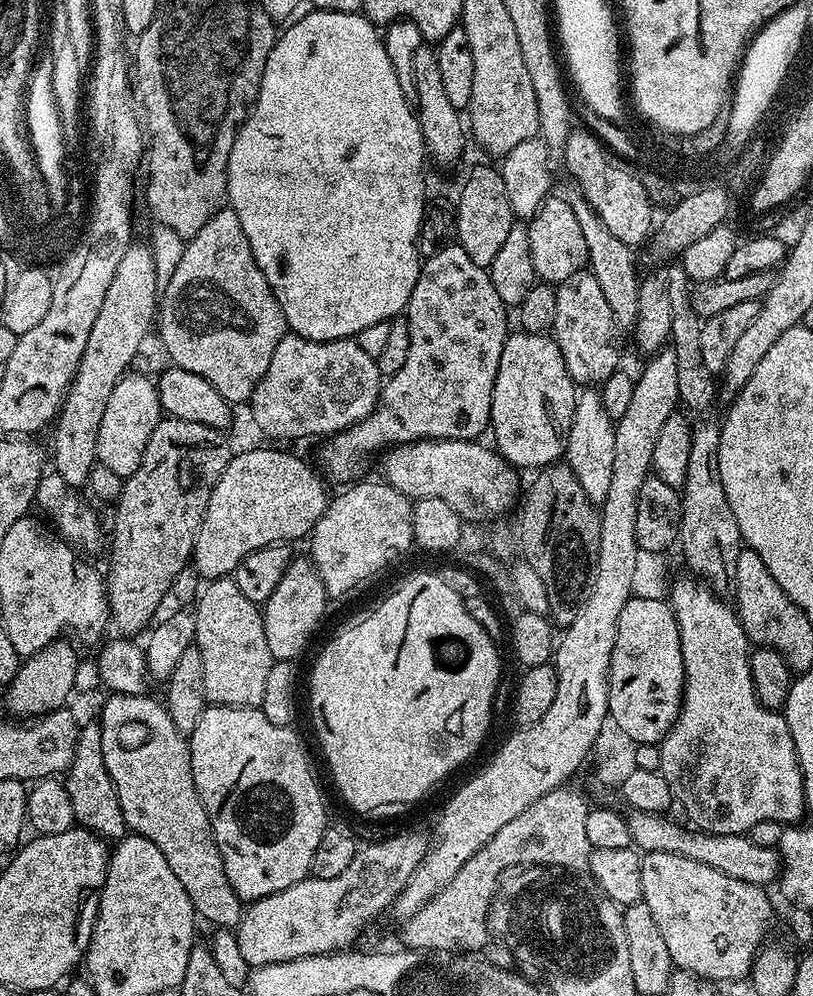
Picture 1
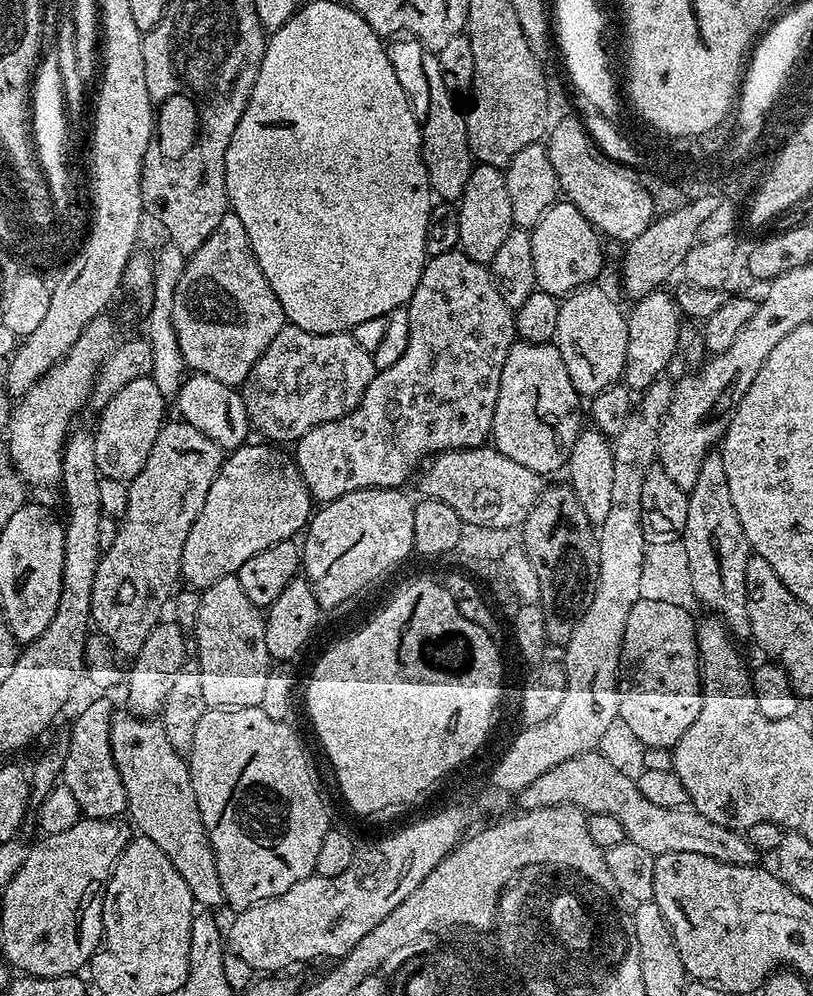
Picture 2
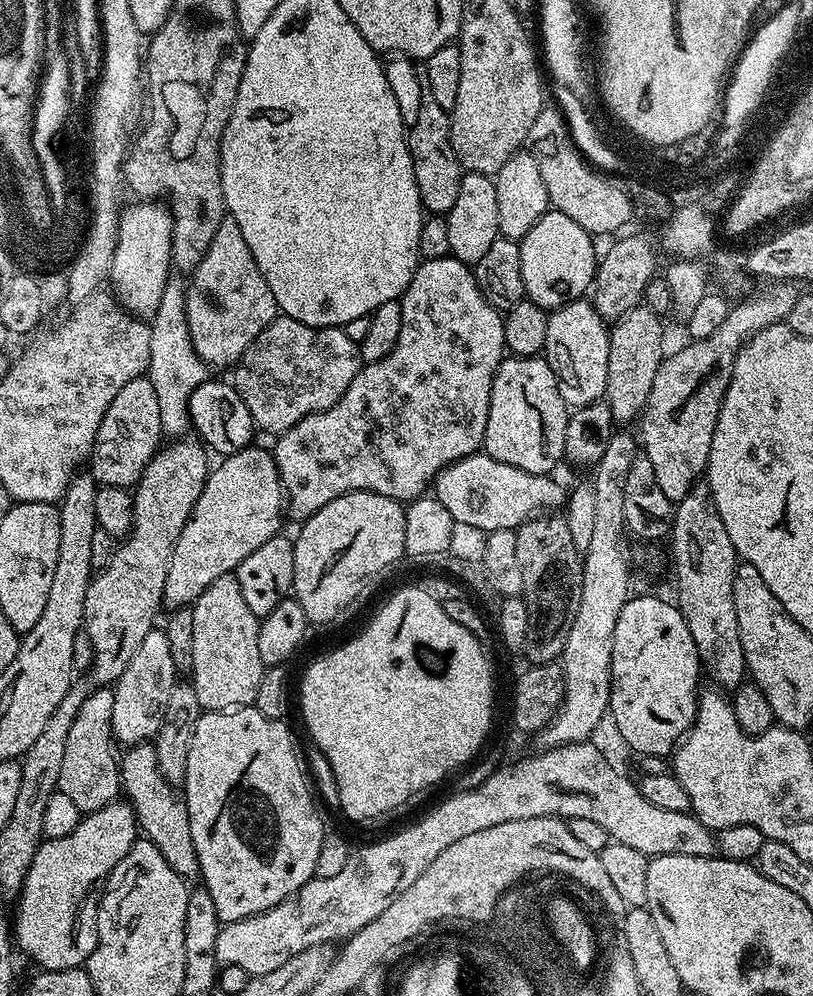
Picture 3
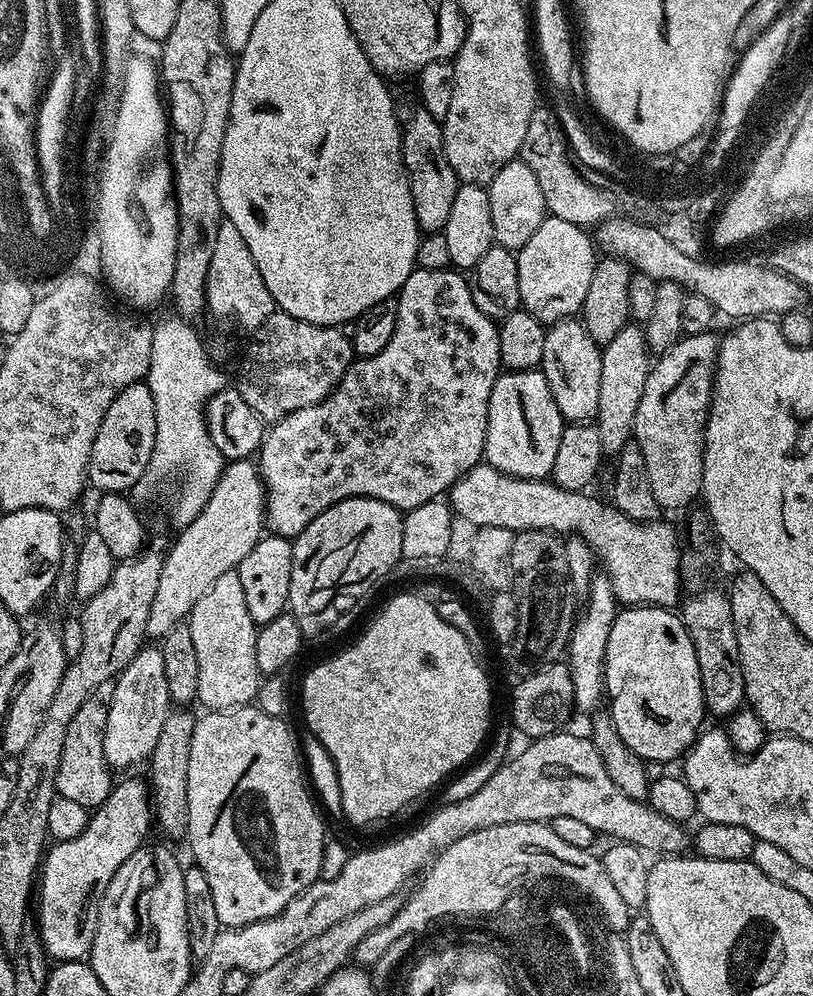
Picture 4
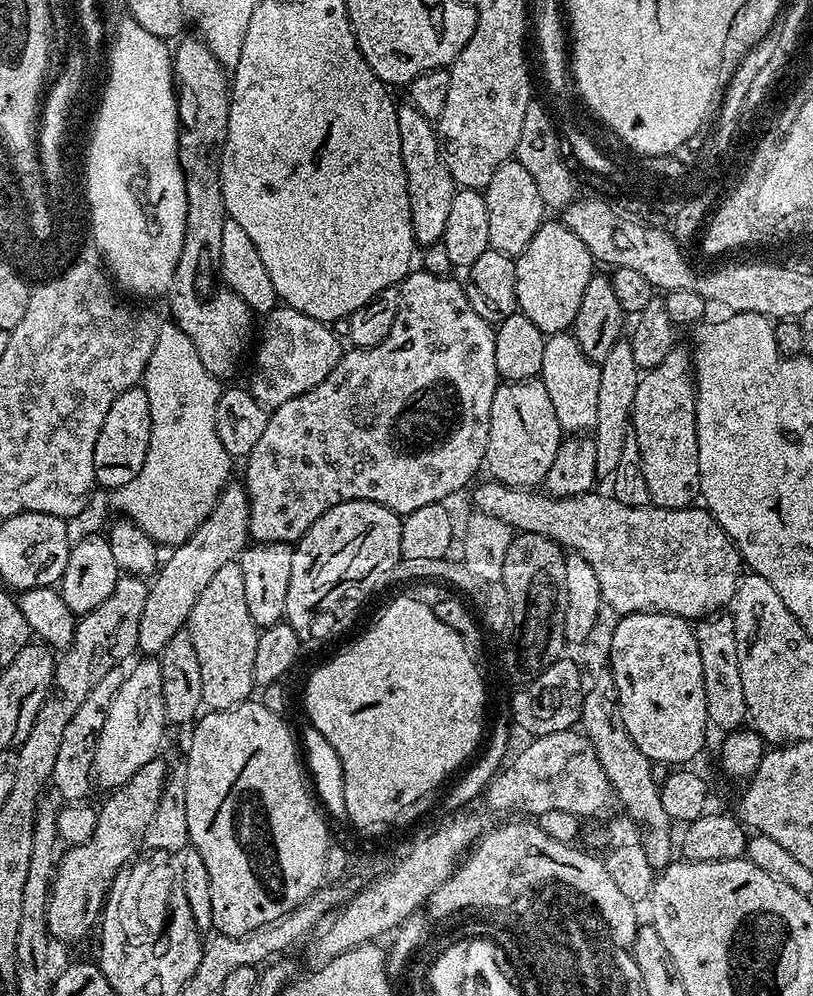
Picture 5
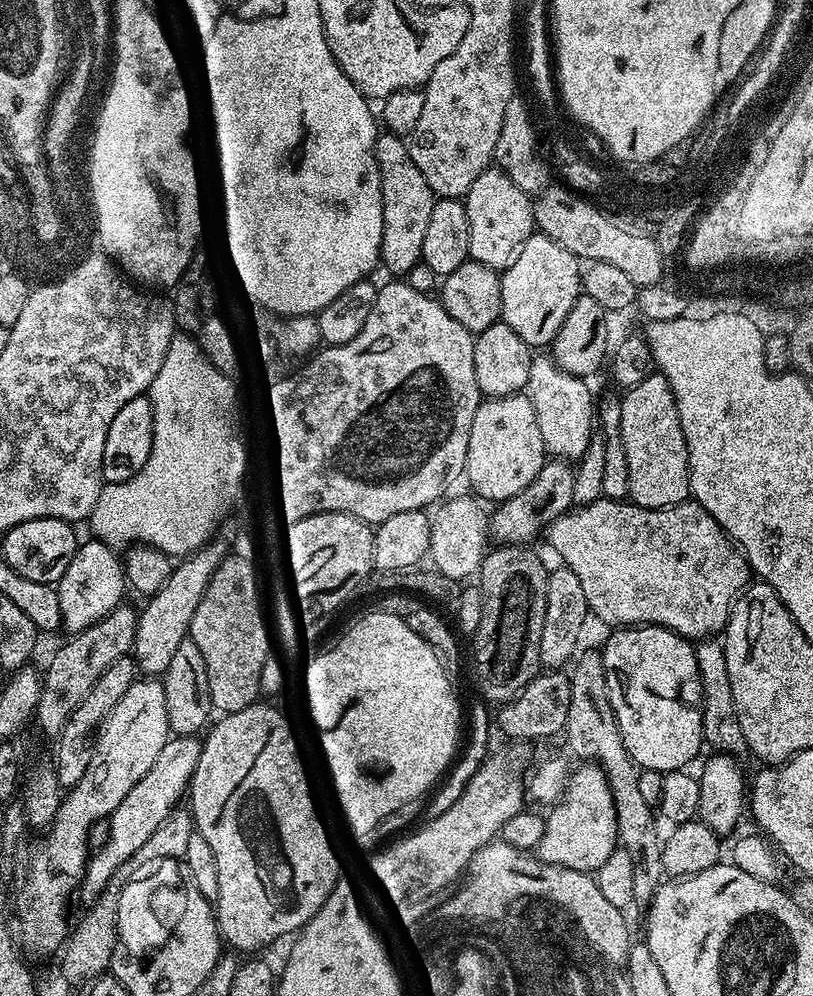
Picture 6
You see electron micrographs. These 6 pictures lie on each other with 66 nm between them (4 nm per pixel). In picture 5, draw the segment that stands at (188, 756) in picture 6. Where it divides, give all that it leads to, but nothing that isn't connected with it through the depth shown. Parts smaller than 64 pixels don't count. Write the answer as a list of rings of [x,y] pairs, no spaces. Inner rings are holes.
[[[157,758],[146,762],[138,774],[131,776],[120,788],[107,793],[108,801],[95,813],[92,832],[82,844],[73,844],[68,853],[59,857],[56,874],[52,877],[52,891],[48,894],[48,935],[56,940],[80,940],[88,931],[97,927],[102,915],[104,901],[117,876],[125,871],[126,865],[133,859],[136,847],[141,847],[146,826],[150,826],[150,818],[154,818],[154,810],[158,810],[158,798],[162,798],[166,771],[163,759]]]

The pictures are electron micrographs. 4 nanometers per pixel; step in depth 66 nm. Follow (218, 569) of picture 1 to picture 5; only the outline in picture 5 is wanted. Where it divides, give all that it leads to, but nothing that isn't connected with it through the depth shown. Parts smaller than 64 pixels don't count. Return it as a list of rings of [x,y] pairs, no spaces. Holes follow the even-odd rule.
[[[229,482],[220,491],[214,510],[201,522],[198,530],[190,534],[186,542],[175,545],[168,561],[159,565],[155,576],[148,584],[146,602],[142,606],[142,622],[138,626],[137,649],[144,654],[163,652],[166,642],[174,638],[188,623],[188,616],[198,602],[198,594],[206,590],[206,585],[214,574],[218,574],[226,562],[236,560],[249,543],[248,534],[248,493],[243,483]]]

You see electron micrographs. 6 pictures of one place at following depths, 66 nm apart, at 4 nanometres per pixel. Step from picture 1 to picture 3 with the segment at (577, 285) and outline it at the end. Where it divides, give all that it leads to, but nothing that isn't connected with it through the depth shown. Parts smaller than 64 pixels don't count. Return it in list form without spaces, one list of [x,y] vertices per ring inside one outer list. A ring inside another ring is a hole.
[[[587,299],[572,300],[548,317],[542,353],[556,375],[556,385],[569,409],[585,408],[605,395],[607,358],[610,353],[609,325]]]

